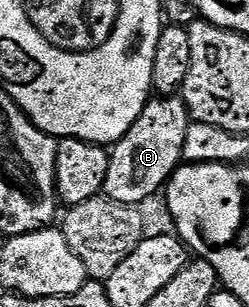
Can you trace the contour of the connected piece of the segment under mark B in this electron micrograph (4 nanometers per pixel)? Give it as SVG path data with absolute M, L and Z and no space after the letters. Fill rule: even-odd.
M179 95L162 96L149 99L148 104L138 114L134 126L126 130L126 134L117 140L110 148L110 170L106 170L106 182L104 183L103 195L109 196L114 202L131 204L133 206L143 205L143 200L148 200L172 175L176 167L182 164L182 142L186 142L186 130L190 123L188 108Z

